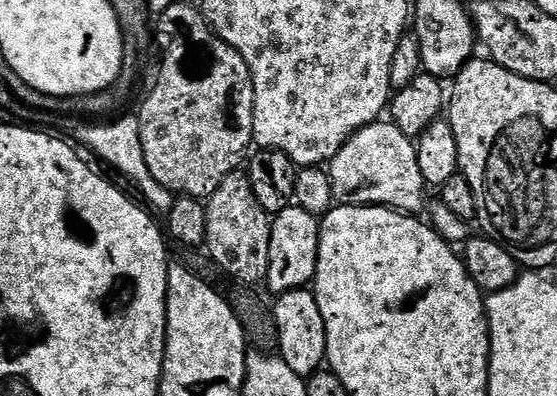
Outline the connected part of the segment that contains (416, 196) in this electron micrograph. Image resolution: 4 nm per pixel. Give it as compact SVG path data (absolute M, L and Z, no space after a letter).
M389 120L370 122L364 128L355 131L329 159L328 177L333 201L343 206L389 206L399 212L418 212L414 210L421 211L424 206L424 179L418 168L415 147L411 139Z

